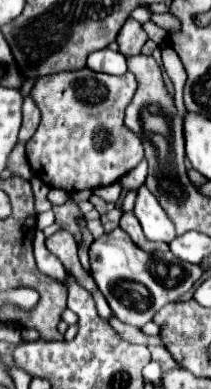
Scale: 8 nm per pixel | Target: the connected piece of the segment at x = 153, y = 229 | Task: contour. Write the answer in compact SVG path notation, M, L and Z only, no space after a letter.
M146 185L140 187L134 213L144 229L146 239L150 241L164 241L170 243L176 237L174 223L166 215L166 211L158 205L158 199L148 191Z

